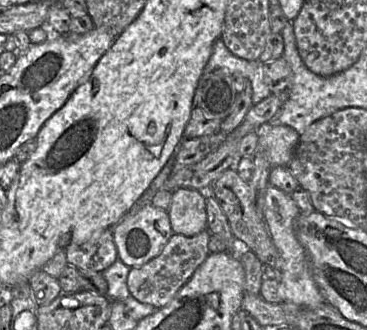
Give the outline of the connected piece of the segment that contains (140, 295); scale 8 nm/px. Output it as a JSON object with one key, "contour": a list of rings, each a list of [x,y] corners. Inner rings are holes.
{"contour":[[[208,229],[192,237],[174,233],[157,257],[141,267],[131,268],[127,278],[130,293],[141,303],[153,305],[157,309],[166,307],[209,256],[210,237]]]}

